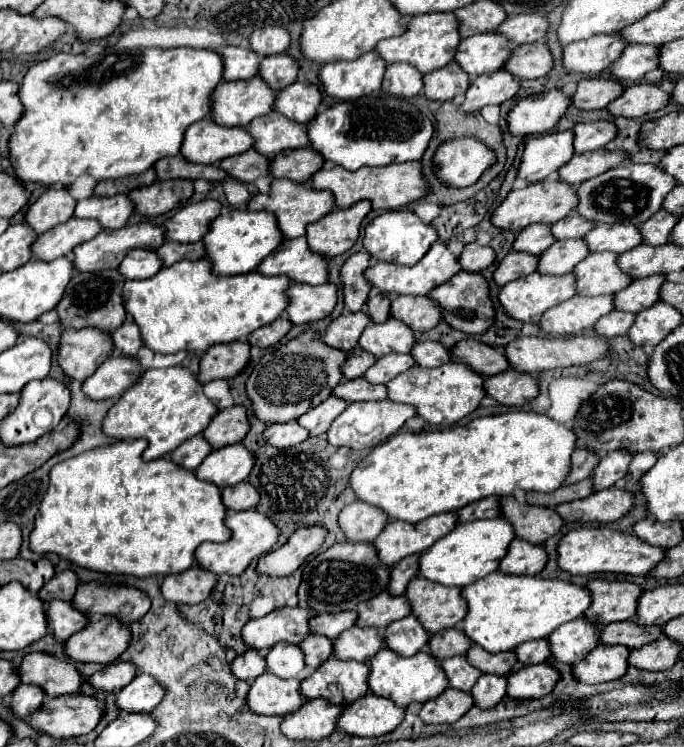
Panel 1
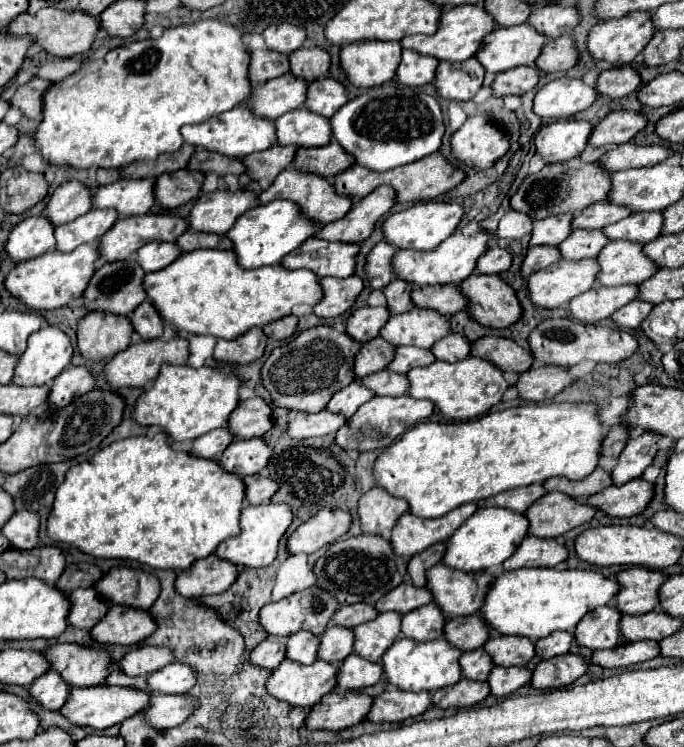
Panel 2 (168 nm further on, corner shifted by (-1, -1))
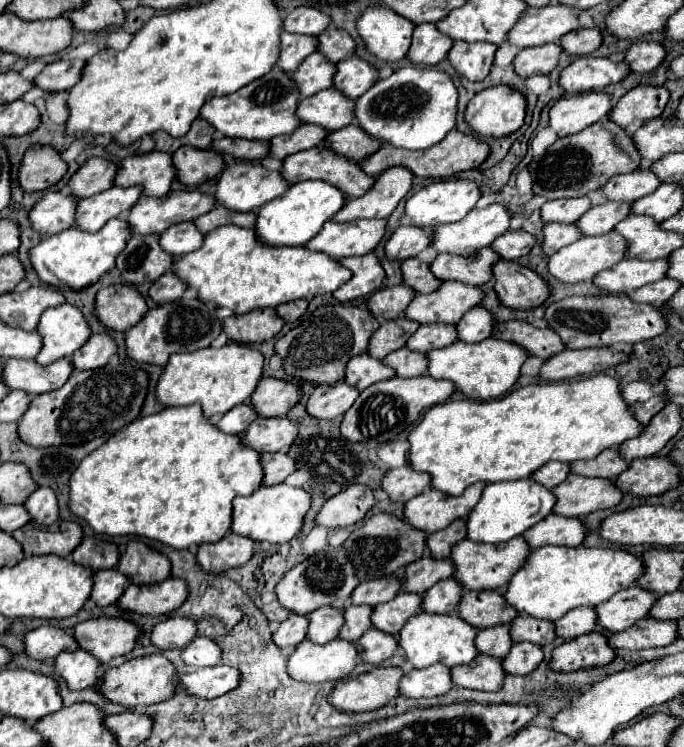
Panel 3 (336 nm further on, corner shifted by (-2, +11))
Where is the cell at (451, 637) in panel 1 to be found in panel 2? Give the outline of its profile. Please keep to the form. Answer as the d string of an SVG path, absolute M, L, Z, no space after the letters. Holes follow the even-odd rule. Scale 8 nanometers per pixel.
M476 612L472 616L458 616L448 620L444 626L444 636L450 640L450 644L466 652L482 648L490 638L490 630L492 628L486 624L482 614Z

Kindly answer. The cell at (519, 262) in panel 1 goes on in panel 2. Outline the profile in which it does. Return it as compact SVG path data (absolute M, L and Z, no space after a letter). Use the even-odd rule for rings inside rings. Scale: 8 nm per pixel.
M532 246L522 264L522 276L528 278L532 272L538 272L560 258L560 250L556 246Z

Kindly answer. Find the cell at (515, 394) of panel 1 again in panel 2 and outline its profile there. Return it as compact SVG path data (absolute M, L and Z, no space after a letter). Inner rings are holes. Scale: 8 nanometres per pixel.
M546 364L546 366L532 366L528 372L520 374L516 388L520 392L520 398L524 400L544 402L572 384L574 378L570 376L568 368Z

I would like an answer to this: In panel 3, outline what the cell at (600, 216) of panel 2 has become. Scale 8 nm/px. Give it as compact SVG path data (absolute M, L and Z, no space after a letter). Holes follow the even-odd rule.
M635 170L631 174L621 174L611 178L603 188L599 188L603 192L603 196L607 198L607 202L611 200L625 200L625 202L635 202L637 198L643 198L647 194L651 194L653 190L659 188L659 178L655 178L655 174L645 172L645 170Z

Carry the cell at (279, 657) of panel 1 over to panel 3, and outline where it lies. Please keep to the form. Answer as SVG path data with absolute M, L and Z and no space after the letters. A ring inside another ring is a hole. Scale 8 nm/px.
M319 608L311 614L307 614L309 626L307 626L307 640L313 644L327 644L337 638L337 632L343 624L343 614L337 608Z

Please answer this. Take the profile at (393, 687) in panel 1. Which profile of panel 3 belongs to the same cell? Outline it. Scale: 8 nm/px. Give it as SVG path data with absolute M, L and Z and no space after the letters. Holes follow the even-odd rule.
M419 612L417 616L411 616L401 628L399 648L405 652L405 660L413 668L427 668L435 662L453 668L459 664L467 664L477 656L477 650L473 646L475 636L477 636L475 628L471 628L459 616L439 616L439 614Z

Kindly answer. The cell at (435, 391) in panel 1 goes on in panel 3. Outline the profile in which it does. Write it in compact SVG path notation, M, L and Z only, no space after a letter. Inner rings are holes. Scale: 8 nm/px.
M487 338L477 344L455 342L447 348L431 350L427 352L427 360L429 360L427 372L431 374L431 378L451 380L455 388L463 392L467 398L493 400L493 398L501 398L503 394L507 394L509 388L515 384L519 376L519 368L527 360L527 352L513 342Z

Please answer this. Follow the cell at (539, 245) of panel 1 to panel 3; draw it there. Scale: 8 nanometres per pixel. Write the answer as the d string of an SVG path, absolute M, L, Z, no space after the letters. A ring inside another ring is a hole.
M587 196L583 198L565 198L565 200L551 200L541 206L541 220L547 222L563 222L571 224L577 222L587 210L591 208L591 202Z

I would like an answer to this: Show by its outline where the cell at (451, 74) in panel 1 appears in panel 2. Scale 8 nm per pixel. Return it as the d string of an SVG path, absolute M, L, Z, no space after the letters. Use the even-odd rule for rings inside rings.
M476 60L460 62L440 62L436 70L436 90L446 100L466 102L470 100L484 82L484 66Z

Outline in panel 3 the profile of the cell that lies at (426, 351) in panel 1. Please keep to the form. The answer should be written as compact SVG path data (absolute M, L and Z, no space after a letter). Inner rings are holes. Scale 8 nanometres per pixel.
M475 306L469 312L465 312L465 316L459 320L459 324L455 324L455 328L457 328L457 340L467 344L481 342L491 336L493 318L489 310Z

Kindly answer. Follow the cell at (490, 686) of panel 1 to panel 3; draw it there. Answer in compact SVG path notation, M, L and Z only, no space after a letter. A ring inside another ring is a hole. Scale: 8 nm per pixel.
M521 642L511 648L511 652L501 660L501 666L505 674L515 674L515 676L527 676L537 668L537 664L543 660L543 652L539 646Z

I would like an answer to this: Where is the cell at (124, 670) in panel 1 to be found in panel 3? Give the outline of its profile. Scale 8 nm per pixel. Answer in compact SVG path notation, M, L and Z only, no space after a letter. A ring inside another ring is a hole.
M167 618L151 632L151 646L159 650L185 648L197 636L197 624L189 618Z

